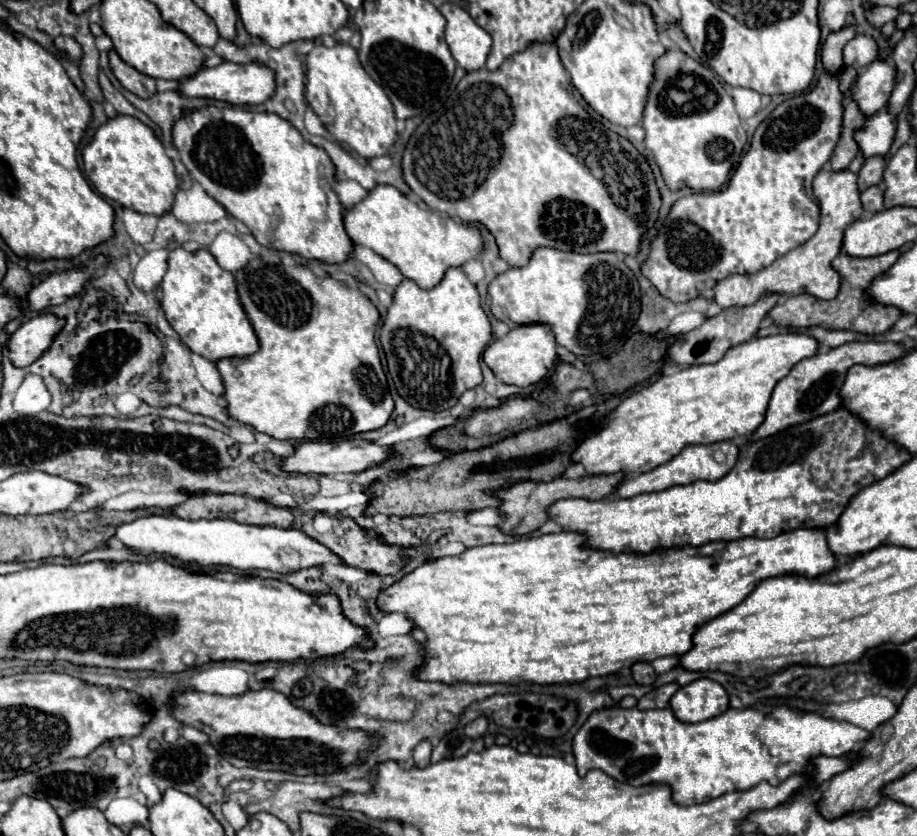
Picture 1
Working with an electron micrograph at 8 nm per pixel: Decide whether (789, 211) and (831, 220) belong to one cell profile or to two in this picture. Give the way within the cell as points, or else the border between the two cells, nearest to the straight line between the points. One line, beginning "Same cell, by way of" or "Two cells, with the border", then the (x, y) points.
Two cells, with the border (788, 252), (808, 241), (820, 228), (821, 209), (818, 198), (813, 190), (813, 182), (816, 177)

